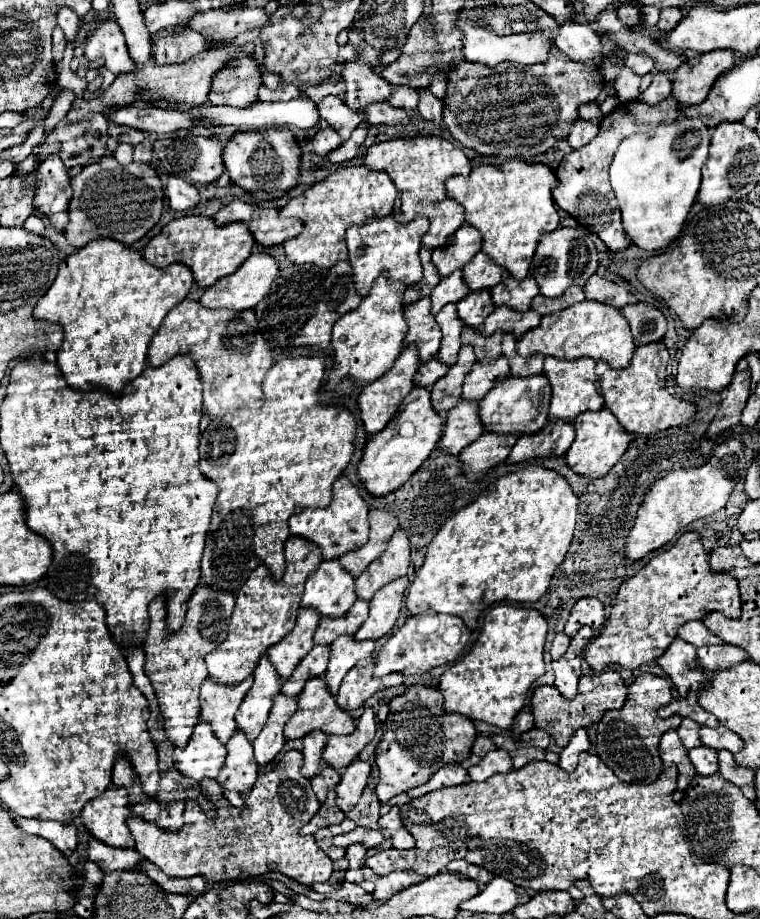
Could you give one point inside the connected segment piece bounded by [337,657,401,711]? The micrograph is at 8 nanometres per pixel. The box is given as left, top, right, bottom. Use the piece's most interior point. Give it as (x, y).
(359, 684)

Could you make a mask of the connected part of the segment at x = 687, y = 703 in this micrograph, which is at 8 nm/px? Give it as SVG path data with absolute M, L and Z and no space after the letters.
M689 693L689 697L673 699L669 705L663 705L661 709L657 709L657 713L661 713L661 717L669 717L669 715L689 717L689 719L697 721L699 725L707 725L707 727L717 727L719 725L717 717L713 717L709 711L699 707L697 693Z

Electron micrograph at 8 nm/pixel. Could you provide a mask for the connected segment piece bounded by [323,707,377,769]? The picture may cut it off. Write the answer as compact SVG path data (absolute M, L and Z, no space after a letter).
M365 707L365 713L359 717L357 727L351 735L327 737L323 759L335 769L347 767L359 755L359 751L375 737L375 729L377 729L375 713L369 707Z

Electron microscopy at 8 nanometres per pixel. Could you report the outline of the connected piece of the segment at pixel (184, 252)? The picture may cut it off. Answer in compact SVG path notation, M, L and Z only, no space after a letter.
M185 215L169 221L157 237L153 237L143 249L143 257L157 267L167 267L171 263L185 263L193 271L199 285L209 287L225 275L231 275L249 255L255 241L245 229L245 223L235 221L229 225L217 225L211 217Z

